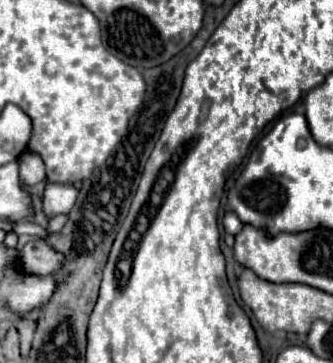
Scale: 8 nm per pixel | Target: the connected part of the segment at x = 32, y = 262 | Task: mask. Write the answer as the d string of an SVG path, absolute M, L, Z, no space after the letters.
M42 239L26 243L22 249L22 269L26 273L50 275L58 271L62 263L64 263L64 255Z

